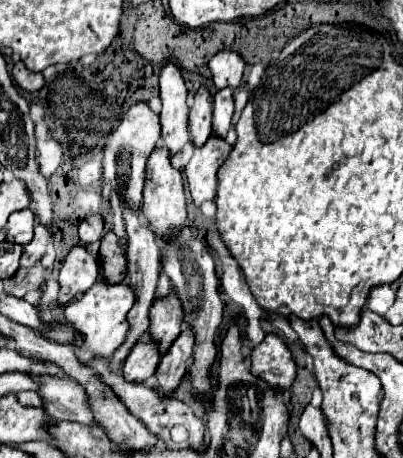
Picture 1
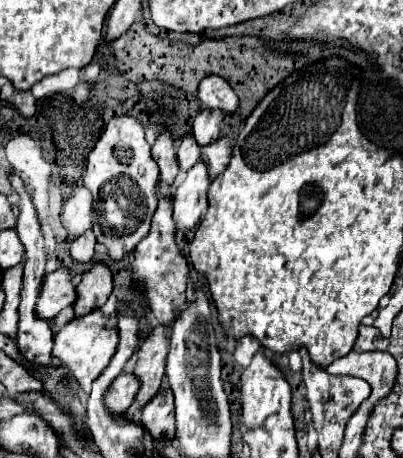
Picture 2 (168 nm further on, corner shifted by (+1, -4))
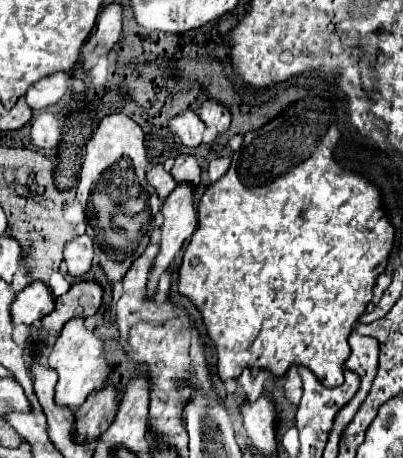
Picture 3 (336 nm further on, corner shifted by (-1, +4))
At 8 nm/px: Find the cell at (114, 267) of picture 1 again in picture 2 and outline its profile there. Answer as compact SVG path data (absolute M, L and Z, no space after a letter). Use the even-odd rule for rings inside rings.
M95 262L91 270L83 274L81 284L77 286L75 316L83 316L95 308L101 308L113 290L113 272L107 264Z

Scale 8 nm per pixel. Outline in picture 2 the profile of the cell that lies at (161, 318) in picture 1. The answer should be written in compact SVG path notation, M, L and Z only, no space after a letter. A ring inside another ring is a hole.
M157 326L153 332L143 340L141 348L137 350L137 366L135 366L135 376L141 380L141 388L137 392L137 398L133 406L125 412L127 418L139 420L139 412L161 388L163 376L165 376L165 356L169 354L169 338L165 328Z

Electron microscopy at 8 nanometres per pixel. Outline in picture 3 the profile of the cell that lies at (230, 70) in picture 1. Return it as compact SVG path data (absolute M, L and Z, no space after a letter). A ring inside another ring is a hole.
M207 100L203 102L203 106L199 108L199 118L203 120L205 126L215 126L219 134L223 134L227 128L229 128L229 122L231 122L231 114L225 106L221 106L219 102L215 100Z

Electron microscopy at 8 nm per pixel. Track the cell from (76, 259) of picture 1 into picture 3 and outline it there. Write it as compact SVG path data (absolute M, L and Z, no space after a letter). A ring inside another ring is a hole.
M31 282L21 290L11 304L11 322L31 326L33 322L47 316L55 306L51 290L43 282Z

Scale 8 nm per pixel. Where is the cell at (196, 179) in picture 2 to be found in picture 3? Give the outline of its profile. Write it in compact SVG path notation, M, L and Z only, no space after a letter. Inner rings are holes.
M179 184L171 192L171 196L165 200L165 206L161 206L163 224L161 224L159 254L149 272L149 282L147 282L147 292L145 292L147 298L151 298L157 292L159 276L169 268L169 264L175 260L177 252L181 250L183 242L197 228L197 212L193 204L193 194L195 192L191 186Z

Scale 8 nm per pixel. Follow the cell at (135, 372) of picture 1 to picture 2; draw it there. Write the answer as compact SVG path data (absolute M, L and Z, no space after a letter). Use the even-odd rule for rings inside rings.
M123 372L113 380L113 384L105 396L105 404L109 406L111 412L123 414L133 404L133 396L137 394L137 388L139 388L137 376L133 376L133 372L129 372L129 374Z

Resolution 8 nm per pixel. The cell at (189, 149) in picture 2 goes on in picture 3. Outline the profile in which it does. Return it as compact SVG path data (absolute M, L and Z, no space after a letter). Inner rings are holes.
M181 154L175 158L175 164L171 168L171 176L175 178L177 184L189 184L191 188L197 188L199 174L201 174L201 170L199 170L199 164L193 156Z

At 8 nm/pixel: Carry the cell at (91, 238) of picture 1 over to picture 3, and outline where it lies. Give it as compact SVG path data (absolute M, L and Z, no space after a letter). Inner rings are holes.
M83 234L65 244L63 260L67 264L67 274L73 278L81 278L91 270L93 262L93 240Z

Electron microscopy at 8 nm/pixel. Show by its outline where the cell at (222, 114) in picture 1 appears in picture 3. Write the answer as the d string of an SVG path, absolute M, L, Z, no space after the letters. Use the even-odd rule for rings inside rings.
M187 110L187 112L179 112L175 118L171 118L167 122L167 130L171 132L171 136L179 138L179 142L183 146L195 148L195 146L201 144L205 124L199 120L197 112Z

